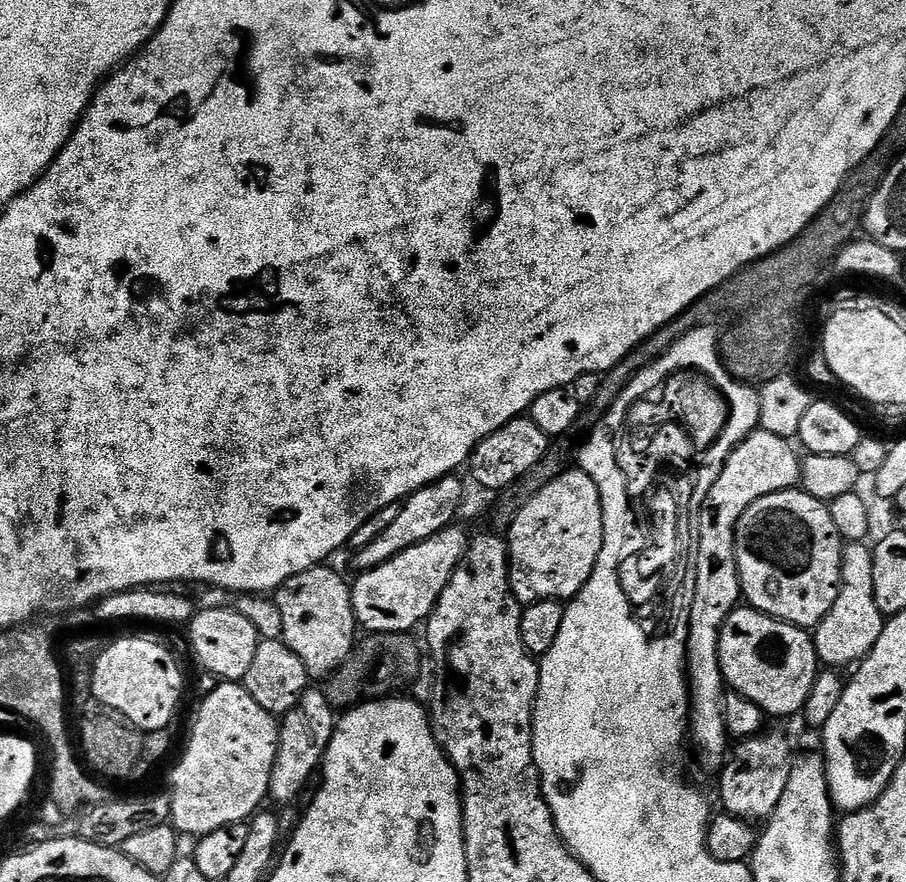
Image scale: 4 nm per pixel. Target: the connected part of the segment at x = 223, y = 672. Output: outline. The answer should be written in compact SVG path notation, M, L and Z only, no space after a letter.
M227 606L221 608L201 607L187 625L188 640L192 643L192 652L196 660L220 682L243 681L246 670L254 662L254 653L257 652L261 642L261 636L254 628L250 619L236 613Z

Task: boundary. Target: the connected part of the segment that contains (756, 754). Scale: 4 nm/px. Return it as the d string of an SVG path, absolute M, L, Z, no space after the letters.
M767 732L741 739L737 743L740 745L737 748L735 745L729 751L718 772L723 811L739 820L767 821L774 814L774 806L778 806L786 790L786 778L790 778L792 760L788 756L788 740L780 732Z

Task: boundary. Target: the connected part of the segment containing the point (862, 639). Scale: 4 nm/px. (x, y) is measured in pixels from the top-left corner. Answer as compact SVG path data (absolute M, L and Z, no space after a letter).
M864 542L845 543L838 598L834 598L830 614L826 614L826 618L822 618L822 622L814 629L817 661L832 670L844 670L847 664L859 665L860 661L868 657L870 650L874 650L878 638L882 638L885 623L884 612L878 610L878 602L874 602L872 548Z

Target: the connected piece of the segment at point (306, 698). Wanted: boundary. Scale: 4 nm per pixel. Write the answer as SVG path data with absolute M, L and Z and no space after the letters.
M310 686L302 694L298 706L290 710L279 721L280 741L274 766L270 770L268 796L276 804L288 804L300 796L300 791L308 784L312 775L317 775L323 765L324 755L332 741L338 719L337 709L328 700L328 693L323 687Z

